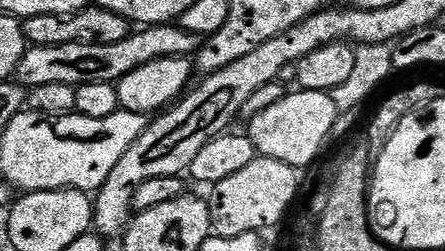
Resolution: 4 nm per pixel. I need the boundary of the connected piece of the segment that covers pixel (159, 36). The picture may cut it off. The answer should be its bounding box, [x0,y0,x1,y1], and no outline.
[16,24,203,88]

